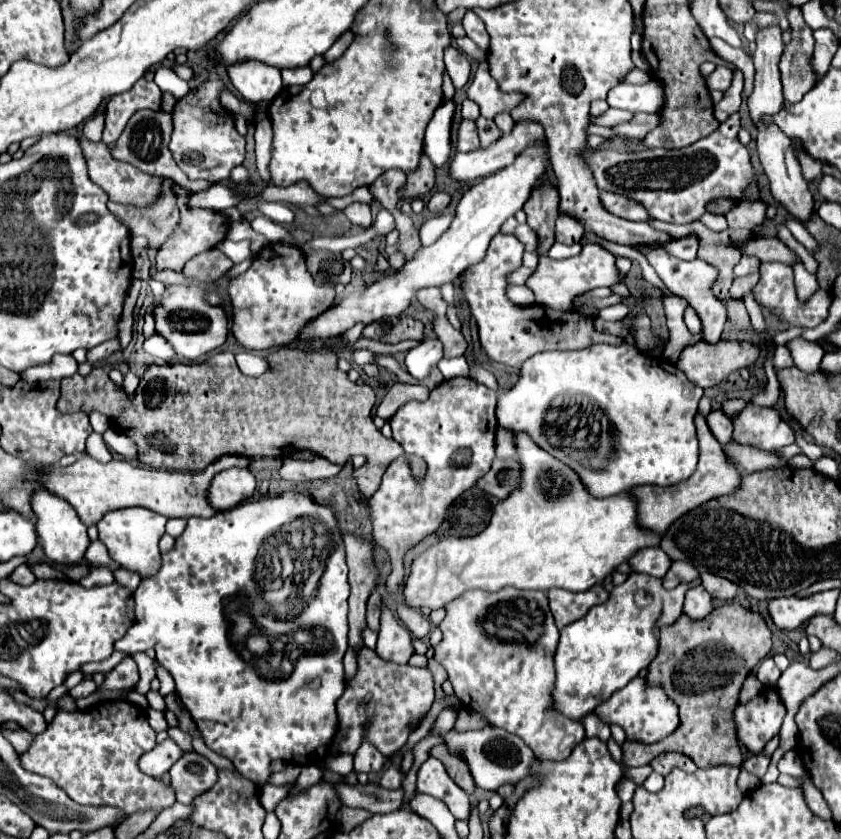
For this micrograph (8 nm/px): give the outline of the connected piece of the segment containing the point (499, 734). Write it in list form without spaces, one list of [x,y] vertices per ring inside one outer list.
[[[485,726],[481,730],[469,730],[469,732],[455,732],[449,730],[445,736],[447,748],[451,748],[453,754],[459,754],[469,762],[469,770],[473,774],[473,780],[479,788],[485,790],[499,790],[503,784],[517,784],[519,780],[531,776],[531,766],[535,762],[535,754],[521,742],[521,738],[493,726]]]

